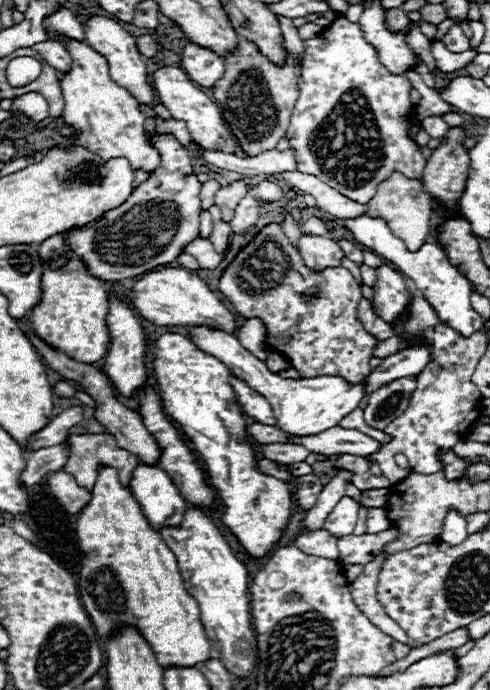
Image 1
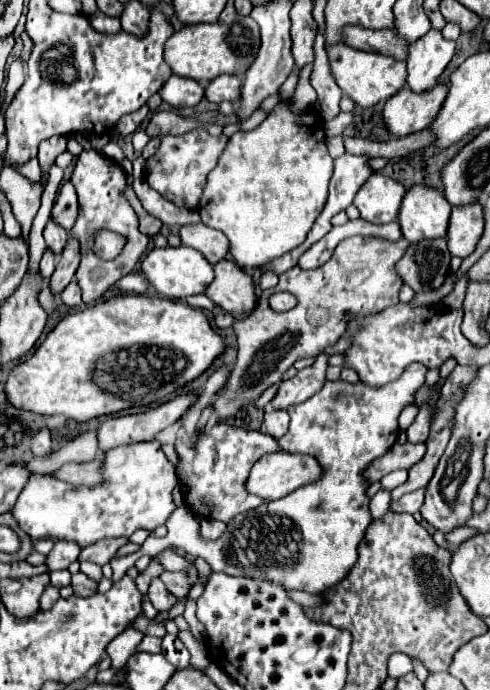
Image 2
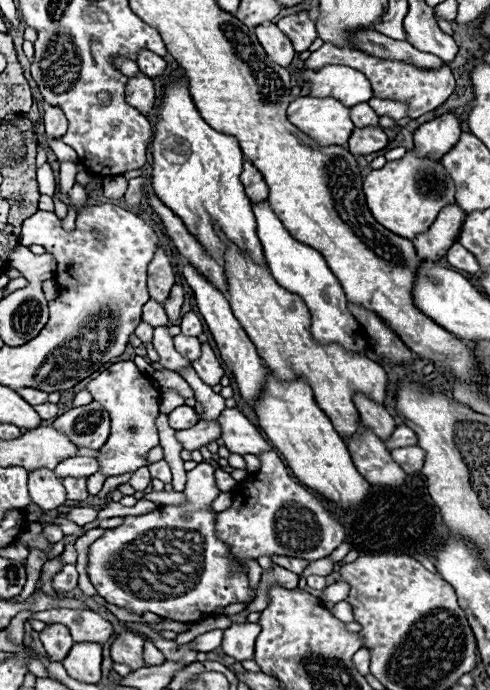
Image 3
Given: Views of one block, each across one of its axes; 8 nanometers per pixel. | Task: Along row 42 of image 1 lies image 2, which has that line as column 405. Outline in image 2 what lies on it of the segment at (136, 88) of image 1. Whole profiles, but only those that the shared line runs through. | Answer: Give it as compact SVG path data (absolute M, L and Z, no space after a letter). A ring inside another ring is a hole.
M442 84L422 94L404 88L384 104L382 120L386 130L392 136L406 136L406 134L426 130L428 124L438 114L438 110L442 108L446 94L448 88Z

